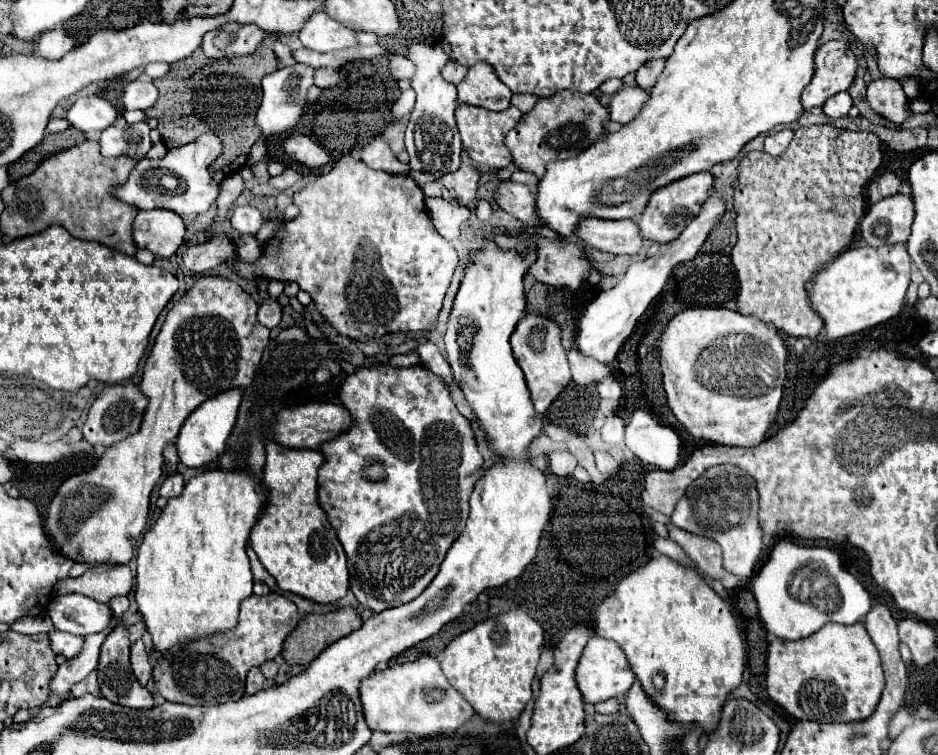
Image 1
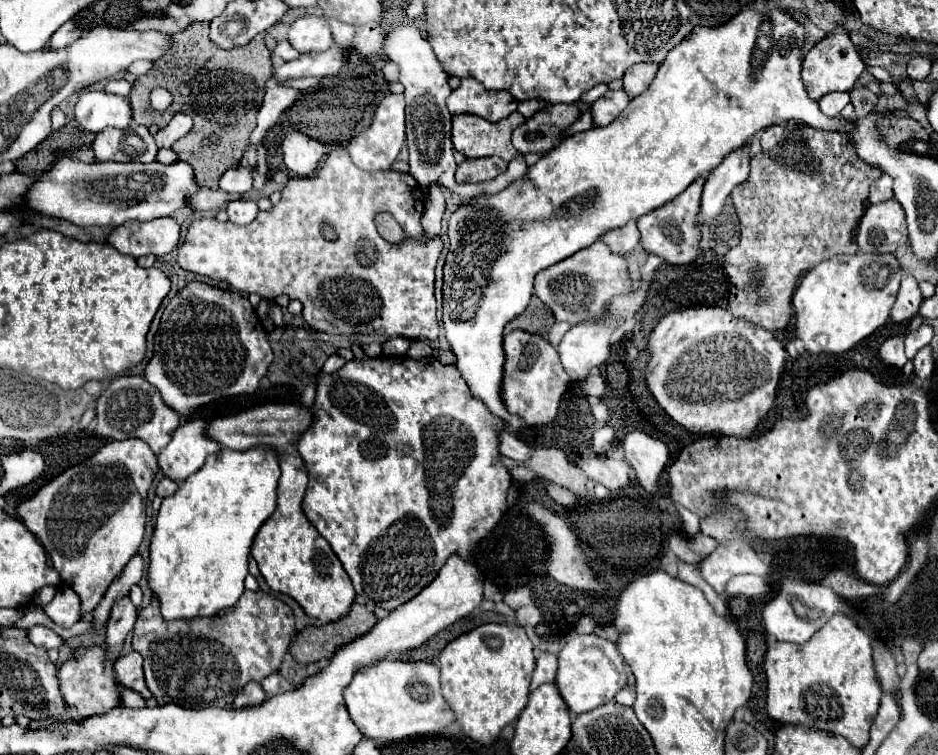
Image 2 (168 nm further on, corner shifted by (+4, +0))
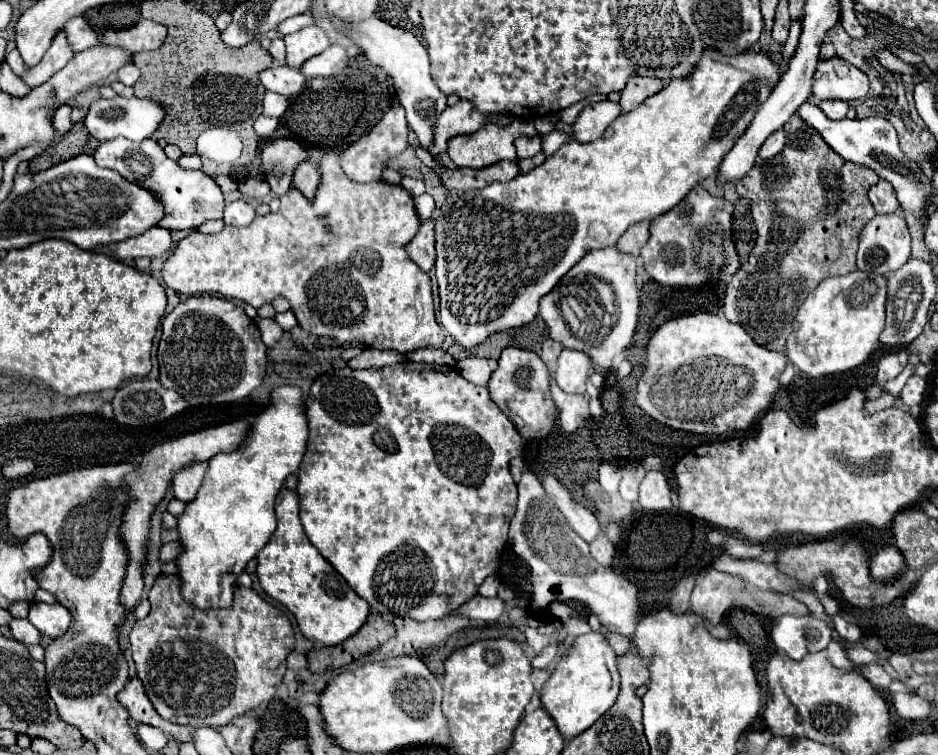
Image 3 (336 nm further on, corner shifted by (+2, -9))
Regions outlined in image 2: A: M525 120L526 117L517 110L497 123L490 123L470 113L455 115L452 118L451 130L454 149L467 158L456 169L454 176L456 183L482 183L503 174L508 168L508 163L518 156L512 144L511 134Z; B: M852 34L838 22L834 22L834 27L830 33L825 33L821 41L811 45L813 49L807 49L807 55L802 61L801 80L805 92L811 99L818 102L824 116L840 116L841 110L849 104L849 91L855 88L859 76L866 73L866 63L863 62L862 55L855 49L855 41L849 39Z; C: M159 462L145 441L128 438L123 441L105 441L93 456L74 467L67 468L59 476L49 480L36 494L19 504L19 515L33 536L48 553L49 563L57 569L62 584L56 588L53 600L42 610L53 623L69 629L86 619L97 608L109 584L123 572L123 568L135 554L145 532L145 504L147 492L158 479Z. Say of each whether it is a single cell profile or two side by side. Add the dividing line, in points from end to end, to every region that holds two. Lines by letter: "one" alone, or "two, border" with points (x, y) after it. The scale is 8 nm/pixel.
A: two, border (467, 158), (498, 155), (507, 163)
B: two, border (848, 92), (833, 91), (825, 94), (818, 102)
C: two, border (63, 583), (66, 583), (78, 595), (81, 614), (85, 618)

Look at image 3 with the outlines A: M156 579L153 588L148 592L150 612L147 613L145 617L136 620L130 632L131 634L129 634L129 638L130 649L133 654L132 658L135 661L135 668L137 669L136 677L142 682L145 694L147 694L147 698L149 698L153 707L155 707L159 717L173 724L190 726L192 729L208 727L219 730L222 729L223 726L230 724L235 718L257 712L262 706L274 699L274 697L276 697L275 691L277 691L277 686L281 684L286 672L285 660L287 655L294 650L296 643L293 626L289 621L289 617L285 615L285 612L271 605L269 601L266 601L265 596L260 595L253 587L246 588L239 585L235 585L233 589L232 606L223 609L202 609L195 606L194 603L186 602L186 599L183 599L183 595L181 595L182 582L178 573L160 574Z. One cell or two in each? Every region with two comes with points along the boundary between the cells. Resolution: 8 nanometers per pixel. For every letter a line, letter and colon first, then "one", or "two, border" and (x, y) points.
A: one

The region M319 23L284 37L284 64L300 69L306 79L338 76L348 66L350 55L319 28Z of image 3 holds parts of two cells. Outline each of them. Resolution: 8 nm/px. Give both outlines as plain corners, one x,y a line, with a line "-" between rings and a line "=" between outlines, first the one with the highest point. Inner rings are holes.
317,23
306,26
306,28
301,28
300,30
297,30
297,32
284,37
284,43
286,45
284,64
286,64
286,66
294,69
300,69
305,61
321,54
330,44
332,44
332,38
327,38
327,34
319,28
319,25
320,24
=
333,41
324,52
305,61
300,72
306,79
338,76
348,66
349,58
350,55
347,56
345,48

